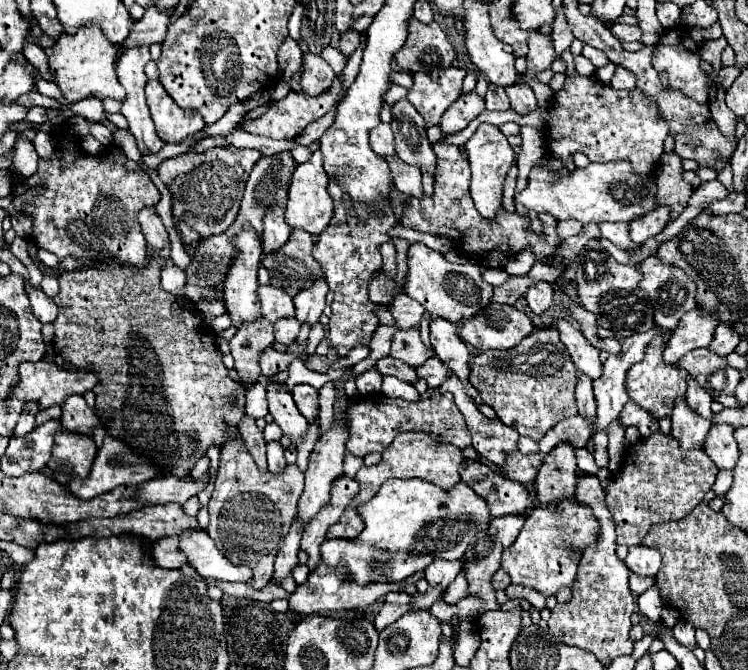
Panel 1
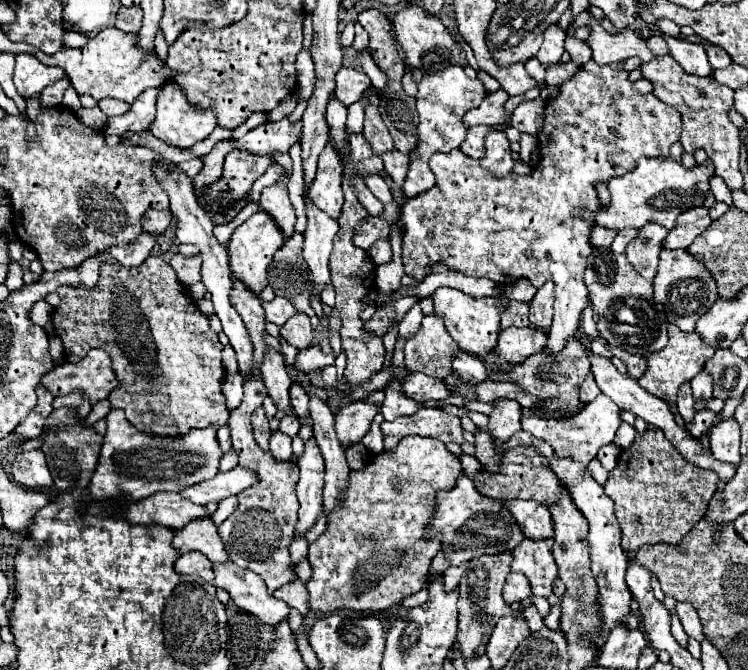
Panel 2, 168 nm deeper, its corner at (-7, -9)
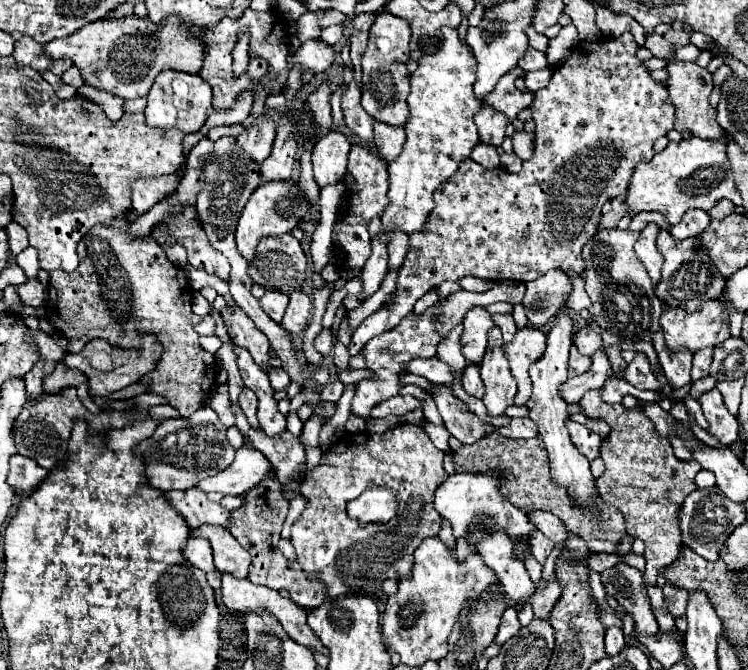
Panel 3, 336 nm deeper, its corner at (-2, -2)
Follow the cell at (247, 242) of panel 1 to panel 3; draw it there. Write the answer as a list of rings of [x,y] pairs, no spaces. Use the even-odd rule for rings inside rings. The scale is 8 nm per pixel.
[[[293,181],[291,183],[261,183],[253,191],[253,195],[247,201],[247,205],[239,217],[239,223],[237,223],[235,241],[237,241],[239,253],[251,263],[251,259],[255,257],[255,247],[265,235],[289,233],[305,217],[307,217],[307,203],[303,203],[303,195],[299,195],[299,191],[295,191]]]

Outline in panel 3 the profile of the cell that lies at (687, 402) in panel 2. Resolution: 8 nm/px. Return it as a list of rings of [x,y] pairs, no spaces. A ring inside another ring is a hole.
[[[663,331],[653,339],[655,351],[663,365],[663,373],[673,389],[681,389],[691,383],[691,355],[667,355],[667,347],[663,347]]]

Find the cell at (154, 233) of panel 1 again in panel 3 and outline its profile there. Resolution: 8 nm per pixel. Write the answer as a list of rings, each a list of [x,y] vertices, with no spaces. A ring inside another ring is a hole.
[[[179,173],[159,179],[137,179],[133,187],[133,209],[137,215],[147,213],[155,203],[173,193],[181,181]]]

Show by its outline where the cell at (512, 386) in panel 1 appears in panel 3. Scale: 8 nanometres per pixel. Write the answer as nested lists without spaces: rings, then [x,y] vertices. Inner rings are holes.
[[[597,323],[585,325],[573,335],[573,345],[579,349],[581,355],[593,355],[601,347],[601,329]]]

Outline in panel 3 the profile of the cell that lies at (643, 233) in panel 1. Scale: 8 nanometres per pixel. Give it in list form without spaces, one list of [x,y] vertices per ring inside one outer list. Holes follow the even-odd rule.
[[[691,209],[691,211],[687,211],[687,213],[683,215],[683,219],[681,219],[677,225],[673,225],[673,227],[669,229],[669,233],[671,233],[671,237],[677,239],[677,241],[689,239],[689,237],[697,237],[697,235],[707,227],[707,223],[709,223],[707,211]]]

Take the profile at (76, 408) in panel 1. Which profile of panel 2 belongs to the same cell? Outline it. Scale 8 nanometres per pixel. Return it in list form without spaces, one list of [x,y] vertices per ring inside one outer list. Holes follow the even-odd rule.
[[[74,390],[72,394],[66,394],[66,396],[56,396],[54,408],[60,408],[60,406],[74,408],[78,414],[90,414],[90,410],[92,410],[92,404],[88,402],[88,398],[84,398],[84,394],[80,394],[78,390]]]

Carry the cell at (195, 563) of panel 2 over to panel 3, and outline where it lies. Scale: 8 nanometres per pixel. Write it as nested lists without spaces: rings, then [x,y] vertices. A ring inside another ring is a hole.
[[[191,539],[187,541],[187,547],[183,549],[183,557],[195,565],[197,569],[201,569],[203,573],[211,573],[215,571],[213,559],[211,559],[211,545],[205,543],[205,539]]]

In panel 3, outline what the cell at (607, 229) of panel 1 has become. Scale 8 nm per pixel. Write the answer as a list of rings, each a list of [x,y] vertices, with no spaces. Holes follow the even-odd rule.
[[[647,223],[647,227],[641,231],[637,243],[635,243],[635,253],[639,257],[639,261],[645,265],[649,277],[653,283],[659,283],[659,275],[661,275],[661,265],[663,265],[663,257],[659,255],[655,241],[659,235],[659,225],[657,223]]]

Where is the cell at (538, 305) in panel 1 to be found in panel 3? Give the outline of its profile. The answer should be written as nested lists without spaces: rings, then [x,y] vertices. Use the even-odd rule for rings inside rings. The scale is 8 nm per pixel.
[[[547,271],[535,281],[527,283],[523,305],[527,309],[527,319],[533,327],[543,327],[559,307],[567,301],[571,293],[571,281],[563,271]]]

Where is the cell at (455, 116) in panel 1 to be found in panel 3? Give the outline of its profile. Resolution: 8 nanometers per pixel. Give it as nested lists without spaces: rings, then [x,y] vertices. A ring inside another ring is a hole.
[[[515,66],[508,73],[501,77],[501,81],[497,83],[497,87],[483,97],[483,105],[489,105],[493,107],[495,111],[503,113],[509,117],[509,121],[513,121],[517,117],[517,113],[523,109],[523,107],[529,107],[531,101],[533,101],[533,93],[525,91],[517,91],[515,89],[515,80],[524,71],[519,67]]]

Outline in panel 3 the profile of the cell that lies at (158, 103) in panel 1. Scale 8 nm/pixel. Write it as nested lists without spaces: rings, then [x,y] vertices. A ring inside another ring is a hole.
[[[163,71],[149,95],[147,95],[147,107],[145,107],[145,119],[151,127],[163,127],[163,129],[179,129],[181,133],[195,133],[203,127],[207,117],[211,115],[213,105],[211,105],[211,87],[199,79],[199,75],[191,73],[181,73],[181,71]]]

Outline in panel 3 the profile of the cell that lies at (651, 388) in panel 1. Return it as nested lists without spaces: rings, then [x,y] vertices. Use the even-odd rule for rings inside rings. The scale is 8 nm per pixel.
[[[717,299],[703,303],[703,309],[693,315],[687,315],[681,307],[663,307],[661,329],[665,333],[665,343],[673,353],[681,349],[691,353],[707,347],[713,349],[731,337],[729,319],[723,319]]]

